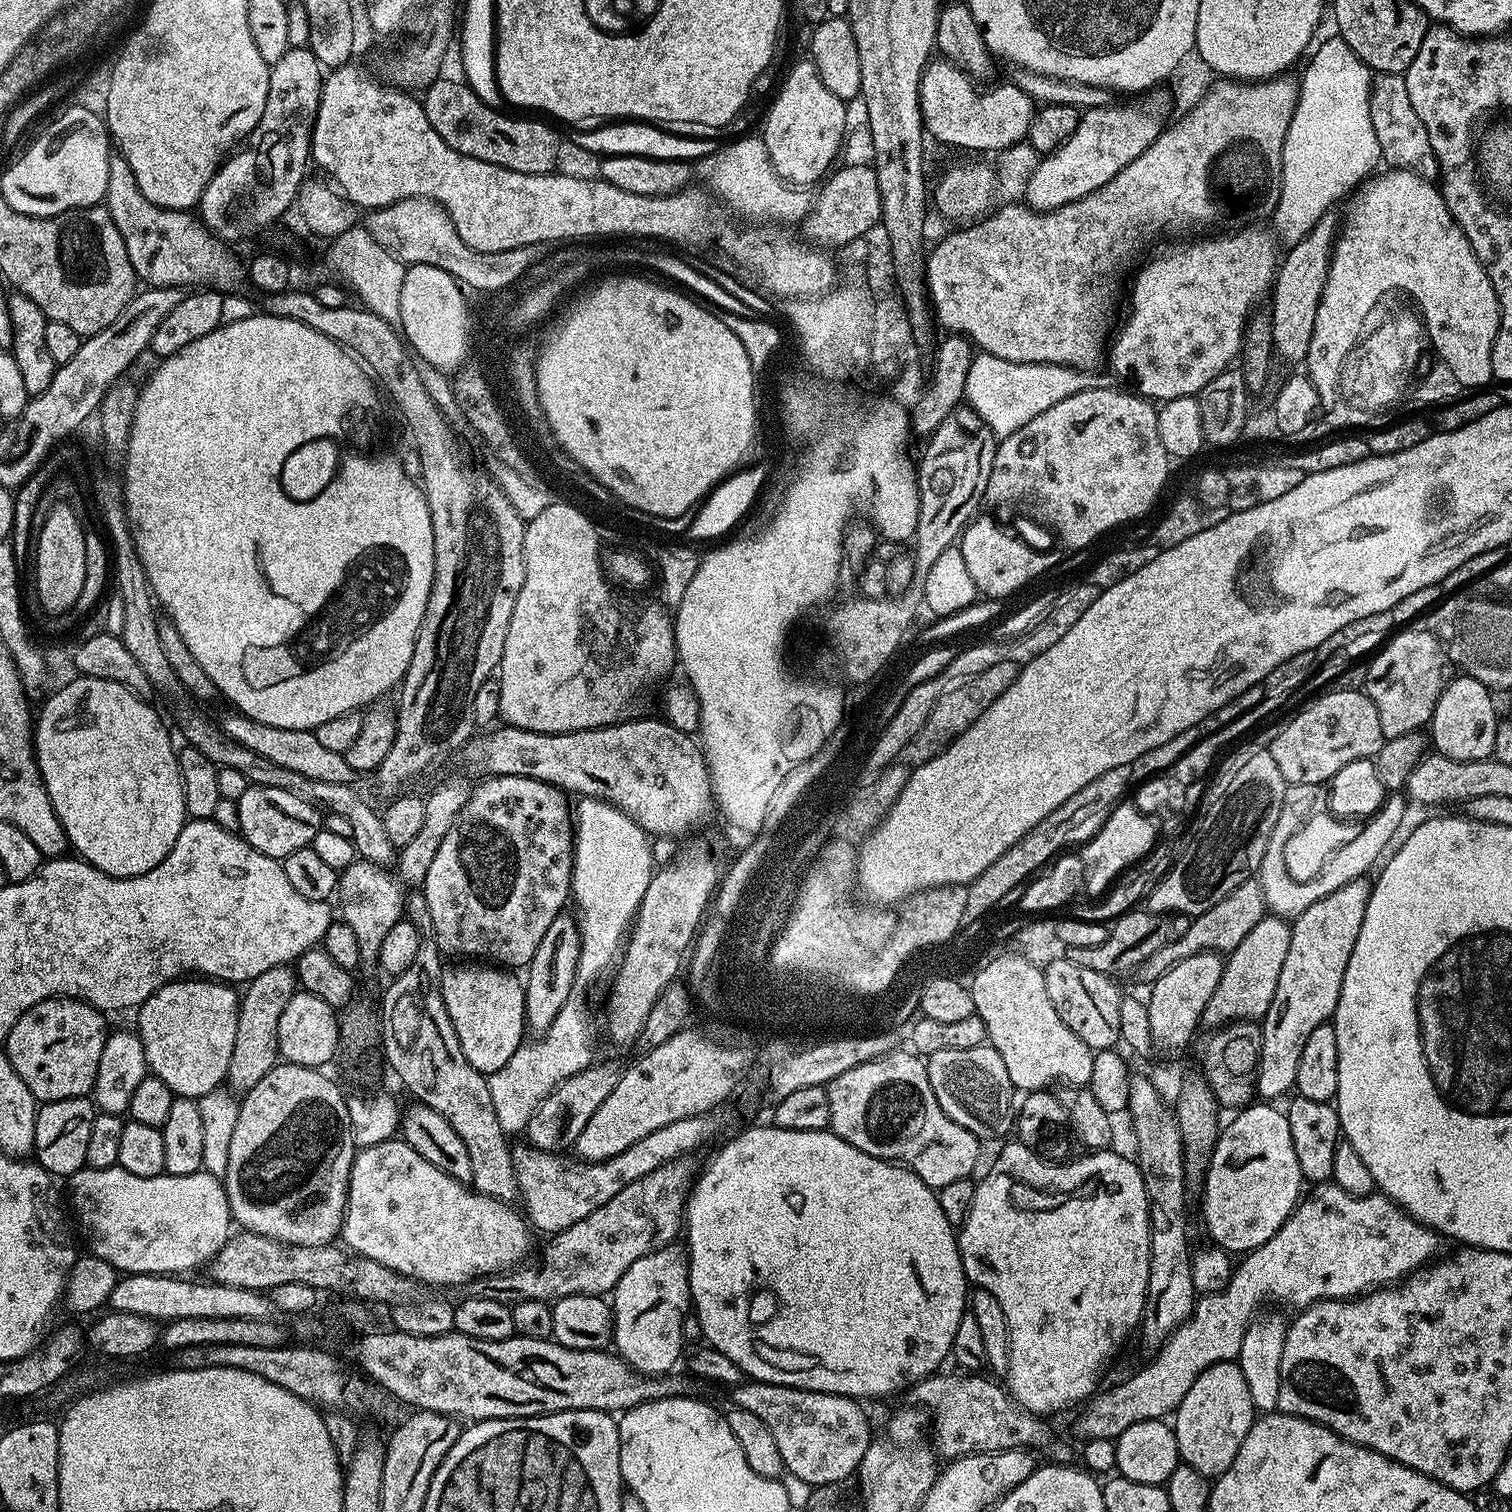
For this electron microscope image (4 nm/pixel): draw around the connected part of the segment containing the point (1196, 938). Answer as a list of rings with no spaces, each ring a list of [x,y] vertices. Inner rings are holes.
[[[1253,878],[1242,882],[1242,886],[1230,890],[1230,894],[1226,894],[1226,898],[1222,898],[1222,902],[1210,906],[1210,910],[1206,910],[1201,916],[1191,917],[1189,924],[1192,925],[1181,936],[1179,933],[1170,943],[1162,946],[1162,950],[1154,950],[1154,954],[1150,954],[1135,969],[1134,975],[1140,980],[1145,980],[1145,985],[1151,986],[1155,984],[1158,977],[1166,974],[1166,970],[1170,970],[1175,964],[1186,958],[1201,954],[1232,952],[1238,946],[1238,942],[1242,942],[1242,938],[1246,938],[1246,934],[1250,934],[1250,930],[1254,930],[1254,926],[1258,926],[1258,922],[1263,920],[1265,915],[1264,891],[1259,879]]]

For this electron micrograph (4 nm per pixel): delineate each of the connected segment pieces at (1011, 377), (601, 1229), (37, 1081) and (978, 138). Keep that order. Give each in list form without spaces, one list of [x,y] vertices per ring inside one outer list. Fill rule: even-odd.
[[[980,352],[972,357],[964,396],[970,407],[987,422],[993,436],[1003,438],[1026,426],[1030,418],[1038,418],[1042,410],[1050,410],[1050,406],[1062,402],[1062,398],[1070,398],[1070,394],[1091,388],[1113,387],[1114,380],[1110,377],[1092,375],[1096,374],[1061,364],[1019,364],[989,352]]]
[[[688,1158],[673,1160],[671,1164],[658,1166],[658,1170],[630,1182],[630,1186],[618,1190],[606,1206],[598,1206],[594,1214],[586,1214],[582,1222],[574,1222],[574,1226],[549,1239],[552,1241],[544,1248],[544,1269],[541,1272],[497,1275],[487,1281],[487,1296],[505,1302],[517,1298],[548,1302],[553,1298],[571,1296],[574,1292],[609,1293],[638,1258],[655,1252],[677,1237],[698,1176],[690,1161]]]
[[[54,996],[34,1005],[10,1030],[6,1041],[6,1051],[14,1070],[18,1070],[18,1078],[26,1082],[30,1094],[34,1094],[37,1102],[88,1096],[96,1087],[98,1074],[98,1058],[102,1058],[102,1050],[110,1035],[110,1027],[105,1013],[86,1000],[70,996]]]
[[[937,60],[938,62],[931,61],[926,67],[921,75],[921,87],[920,87],[920,97],[921,97],[921,115],[925,122],[925,127],[927,133],[932,137],[932,135],[946,143],[952,144],[954,146],[958,146],[960,150],[967,150],[970,152],[979,152],[982,154],[994,154],[999,151],[1002,151],[1008,147],[1011,147],[1016,144],[1023,143],[1027,137],[1029,128],[1032,126],[1033,118],[1036,113],[1036,102],[1033,100],[1032,96],[1026,94],[1022,89],[1020,89],[1019,85],[1015,83],[1008,84],[1006,86],[1000,86],[990,92],[986,92],[984,94],[978,94],[975,92],[972,84],[973,81],[957,66],[949,61],[945,60]]]

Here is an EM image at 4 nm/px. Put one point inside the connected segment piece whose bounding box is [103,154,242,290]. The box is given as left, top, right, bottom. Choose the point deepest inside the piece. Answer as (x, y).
(169, 248)

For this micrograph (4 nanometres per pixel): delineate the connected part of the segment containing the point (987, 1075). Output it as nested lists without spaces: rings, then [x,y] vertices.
[[[991,1044],[974,1046],[974,1050],[938,1050],[938,1054],[926,1057],[926,1067],[930,1090],[934,1090],[938,1106],[977,1140],[996,1140],[1013,1131],[1014,1089],[1002,1054],[998,1054]]]

